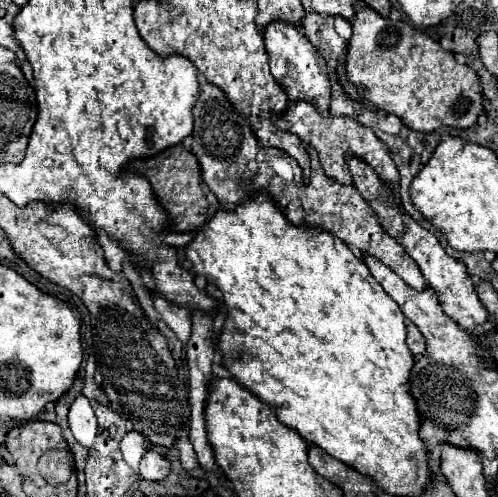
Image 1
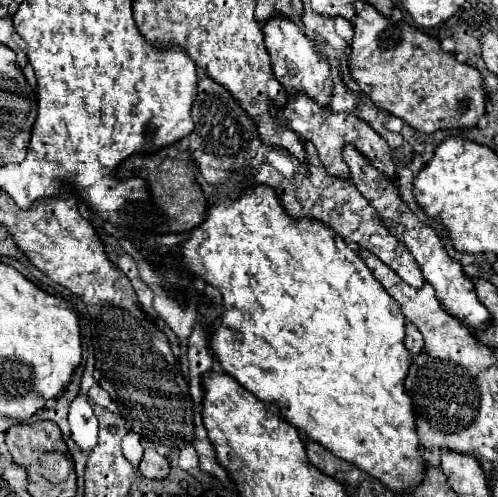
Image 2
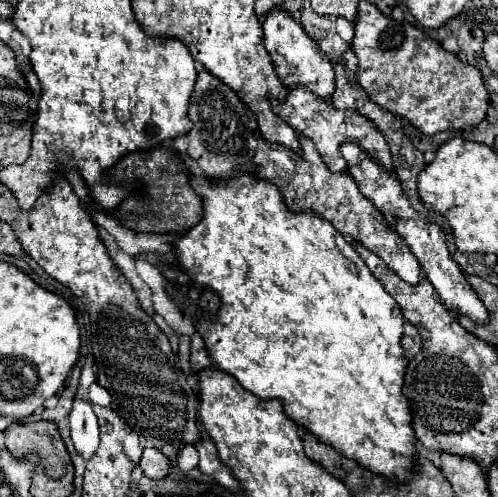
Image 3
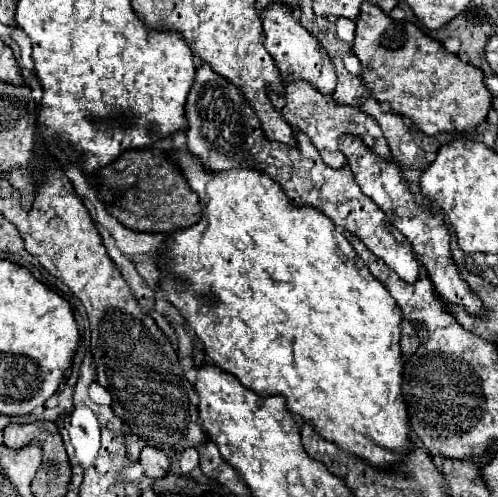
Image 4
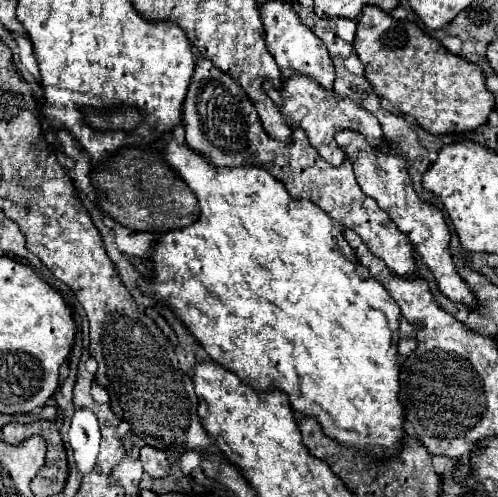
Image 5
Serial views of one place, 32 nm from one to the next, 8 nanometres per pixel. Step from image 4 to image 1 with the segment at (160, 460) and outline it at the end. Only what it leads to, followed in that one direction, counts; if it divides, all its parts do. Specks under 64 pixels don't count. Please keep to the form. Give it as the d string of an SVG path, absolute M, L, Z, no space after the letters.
M146 450L144 458L140 460L140 476L144 480L164 480L170 472L170 460L156 450Z

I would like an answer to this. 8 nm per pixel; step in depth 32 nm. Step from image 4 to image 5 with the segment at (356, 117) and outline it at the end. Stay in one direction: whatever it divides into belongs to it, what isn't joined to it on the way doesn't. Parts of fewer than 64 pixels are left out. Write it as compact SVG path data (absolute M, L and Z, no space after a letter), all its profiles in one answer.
M296 72L294 76L290 76L288 80L282 82L282 88L274 88L274 86L266 80L266 82L264 82L264 90L268 92L270 100L276 102L276 106L280 108L280 114L282 114L288 122L300 126L300 128L306 132L310 144L318 150L318 154L320 154L326 162L330 162L330 164L334 164L334 166L342 164L342 160L344 160L344 154L342 154L340 146L338 146L336 140L334 140L334 134L336 134L338 130L344 130L344 128L356 130L356 132L364 134L364 136L370 140L370 144L376 144L378 148L386 150L384 134L382 134L382 128L380 128L380 122L376 120L376 116L372 116L370 112L366 112L364 108L360 108L360 104L356 104L354 100L340 98L334 90L322 88L322 86L316 84L310 76L304 76L304 74L298 74L298 72Z

